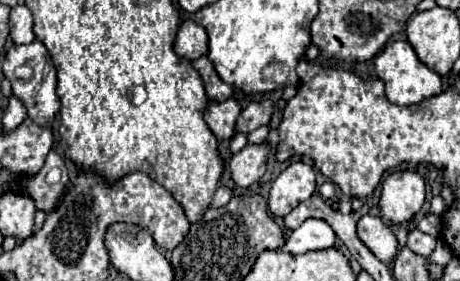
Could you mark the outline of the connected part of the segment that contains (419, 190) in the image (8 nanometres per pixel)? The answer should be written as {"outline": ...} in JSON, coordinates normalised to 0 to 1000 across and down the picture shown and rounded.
{"outline":[[[859,612],[833,648],[824,740],[854,797],[898,783],[924,726],[924,641],[907,612]]]}

